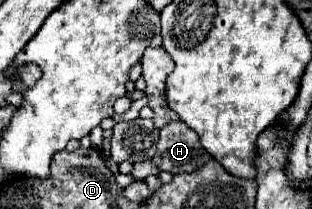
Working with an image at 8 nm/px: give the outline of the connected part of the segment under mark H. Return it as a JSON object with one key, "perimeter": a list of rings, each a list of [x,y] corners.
{"perimeter":[[[172,121],[160,129],[158,151],[152,157],[160,171],[192,173],[210,159],[212,155],[204,151],[198,135],[184,121]]]}

